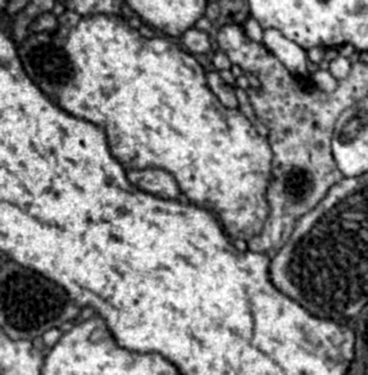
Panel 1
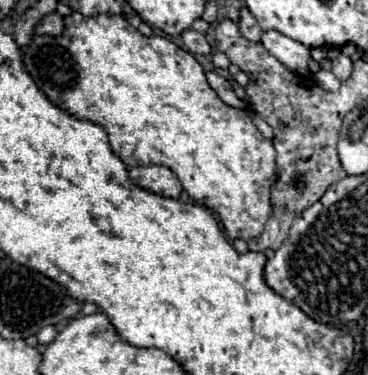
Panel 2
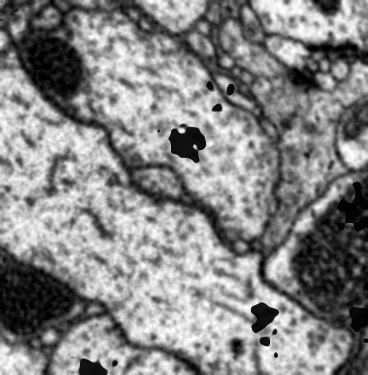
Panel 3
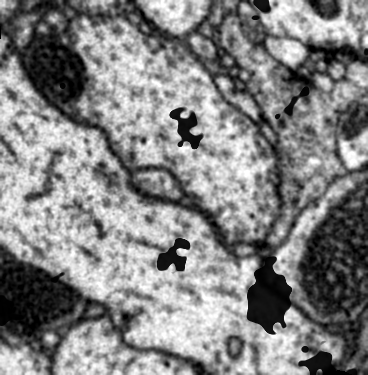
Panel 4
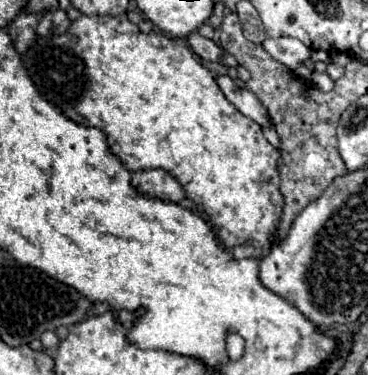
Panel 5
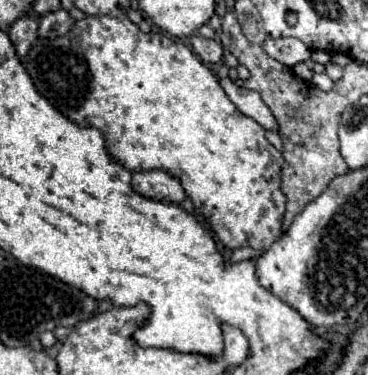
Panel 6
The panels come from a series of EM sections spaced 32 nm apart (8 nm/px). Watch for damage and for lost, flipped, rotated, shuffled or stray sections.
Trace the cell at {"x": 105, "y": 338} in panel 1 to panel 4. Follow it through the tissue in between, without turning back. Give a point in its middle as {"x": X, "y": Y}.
{"x": 93, "y": 363}

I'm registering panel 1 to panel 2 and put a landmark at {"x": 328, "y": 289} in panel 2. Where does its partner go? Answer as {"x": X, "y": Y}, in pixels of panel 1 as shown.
{"x": 330, "y": 288}

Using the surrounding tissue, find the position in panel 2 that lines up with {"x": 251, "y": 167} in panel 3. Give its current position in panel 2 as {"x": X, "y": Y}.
{"x": 247, "y": 167}

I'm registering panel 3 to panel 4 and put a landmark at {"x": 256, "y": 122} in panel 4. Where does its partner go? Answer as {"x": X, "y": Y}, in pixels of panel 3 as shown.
{"x": 261, "y": 122}

